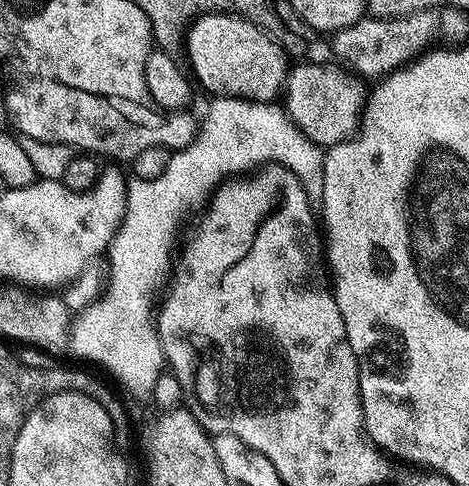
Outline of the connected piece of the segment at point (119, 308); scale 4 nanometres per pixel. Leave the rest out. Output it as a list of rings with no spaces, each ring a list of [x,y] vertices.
[[[215,97],[212,100],[212,105],[207,109],[207,118],[202,118],[200,129],[198,130],[195,142],[191,145],[187,145],[186,148],[172,152],[169,159],[169,167],[165,167],[165,172],[161,175],[157,175],[157,179],[137,179],[132,176],[127,183],[127,210],[123,216],[123,221],[119,225],[119,230],[113,235],[111,244],[109,246],[109,258],[111,257],[111,269],[109,265],[109,282],[105,289],[105,294],[102,299],[95,302],[94,305],[88,306],[78,314],[77,320],[74,322],[71,331],[71,348],[72,355],[91,361],[93,363],[100,363],[100,365],[113,373],[118,383],[127,391],[129,391],[135,397],[148,398],[153,387],[156,385],[157,379],[165,369],[165,358],[163,356],[163,345],[159,341],[159,326],[157,324],[157,313],[153,308],[151,309],[151,296],[155,293],[155,287],[158,285],[159,280],[163,275],[172,268],[173,265],[173,249],[171,253],[171,243],[175,239],[175,231],[179,223],[179,219],[186,213],[187,208],[190,205],[195,205],[198,201],[203,202],[210,198],[211,194],[223,184],[224,180],[230,178],[232,175],[243,175],[248,171],[254,170],[257,163],[278,163],[286,166],[287,169],[291,169],[299,177],[300,183],[305,187],[307,192],[307,198],[312,203],[319,203],[323,200],[323,158],[325,156],[324,150],[311,142],[303,132],[297,128],[287,115],[286,108],[280,107],[275,103],[268,103],[265,101],[246,101],[244,97]]]

